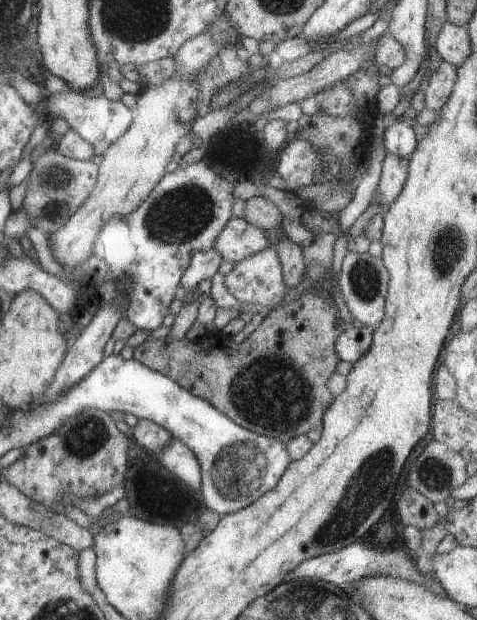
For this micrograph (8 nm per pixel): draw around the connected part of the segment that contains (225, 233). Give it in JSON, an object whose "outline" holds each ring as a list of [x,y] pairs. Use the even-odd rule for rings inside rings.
{"outline":[[[232,218],[216,235],[212,248],[220,253],[222,259],[236,264],[268,246],[265,232],[246,223],[242,218]]]}

